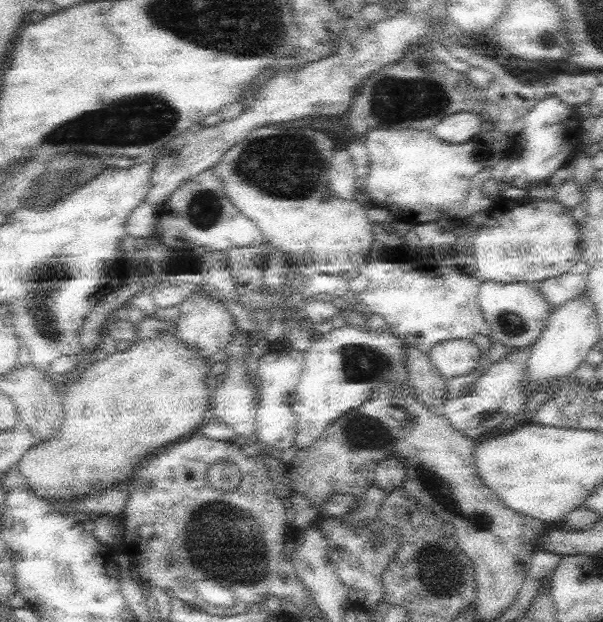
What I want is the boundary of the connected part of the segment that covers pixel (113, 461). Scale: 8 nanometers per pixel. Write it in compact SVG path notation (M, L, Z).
M163 332L155 338L136 340L130 350L118 351L111 355L101 354L98 357L89 361L89 366L81 372L82 374L78 382L74 382L68 392L64 394L64 422L58 434L54 434L54 438L46 440L46 442L39 442L29 452L24 454L24 457L16 464L21 470L21 474L26 478L29 489L32 490L38 497L45 498L48 502L50 500L57 500L58 502L74 502L79 498L88 497L90 493L100 489L108 489L111 487L125 486L132 482L136 468L146 460L150 454L155 454L157 451L167 445L174 444L178 440L190 437L194 432L204 425L204 418L207 410L212 409L212 391L206 385L206 378L210 377L209 369L213 364L208 361L209 357L203 358L197 354L195 350L189 350L185 342L177 335L177 332Z

